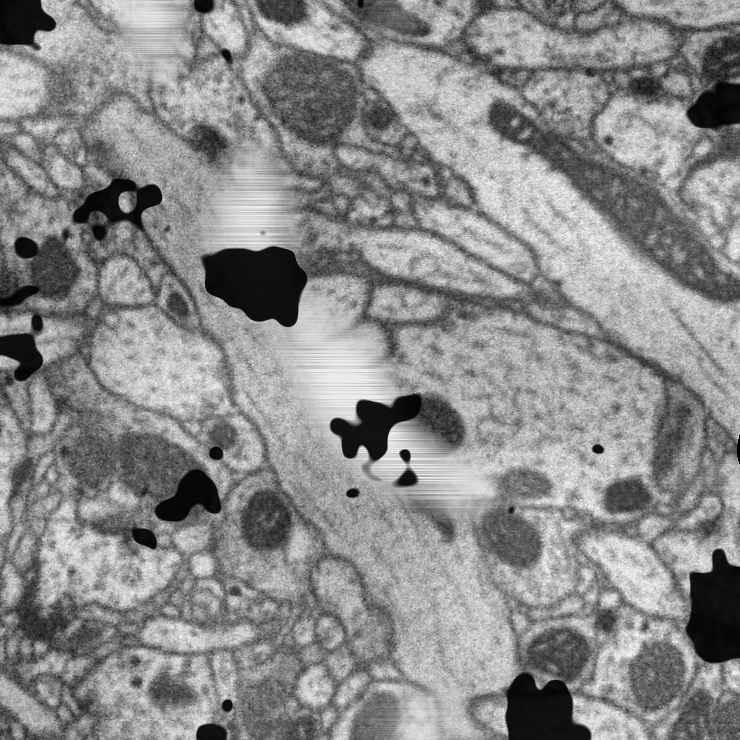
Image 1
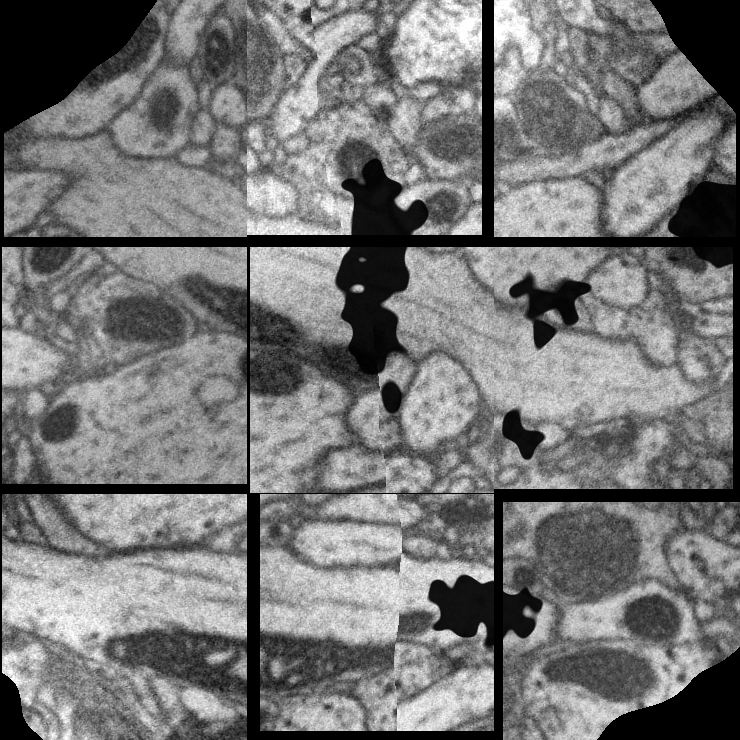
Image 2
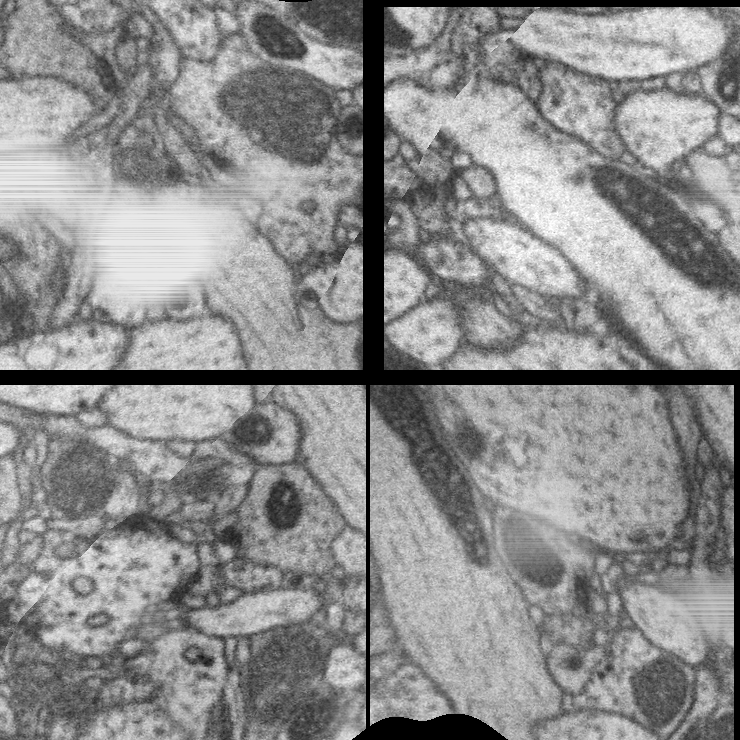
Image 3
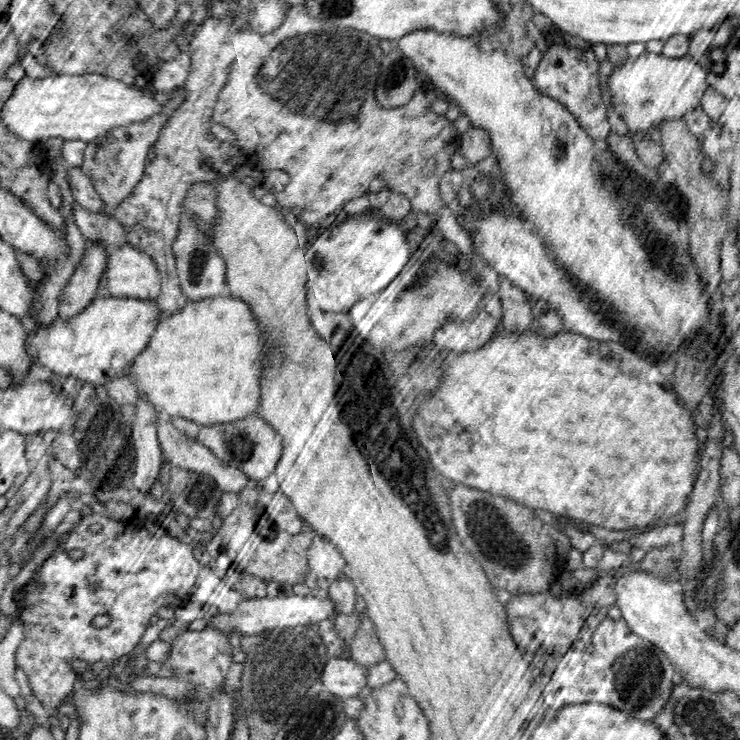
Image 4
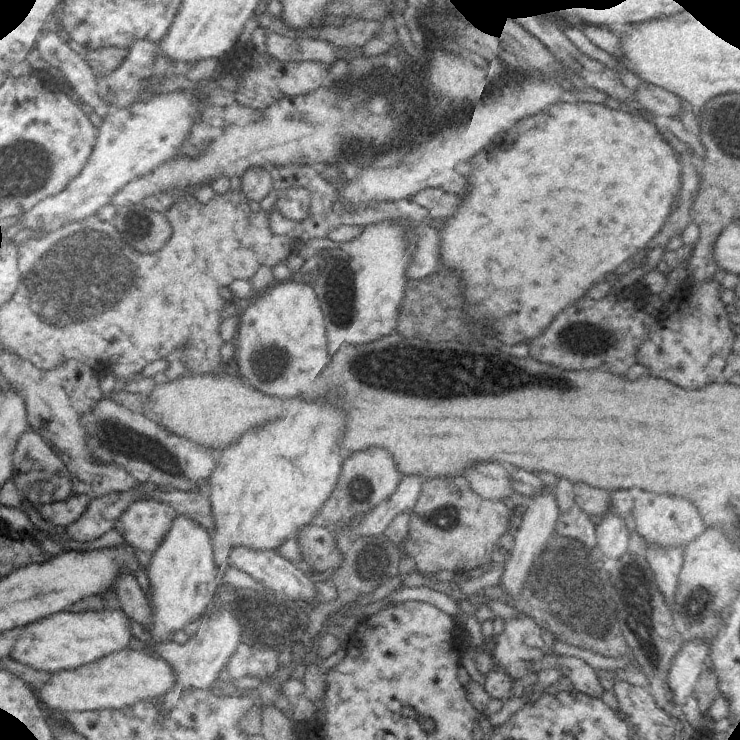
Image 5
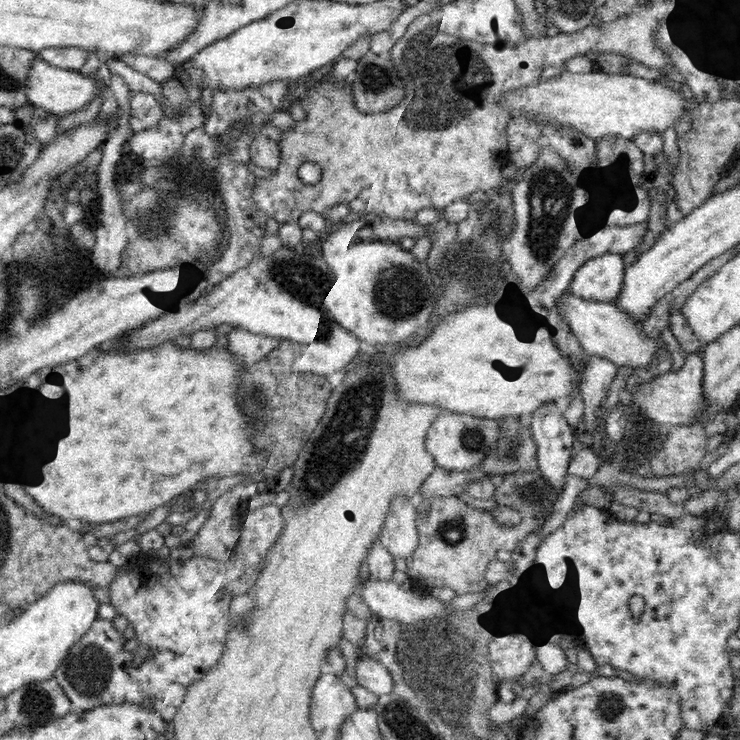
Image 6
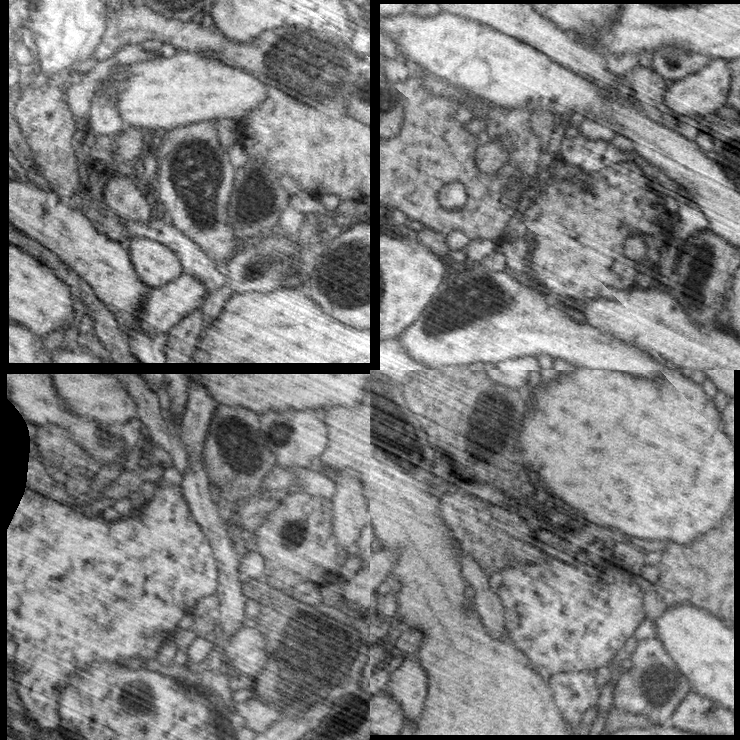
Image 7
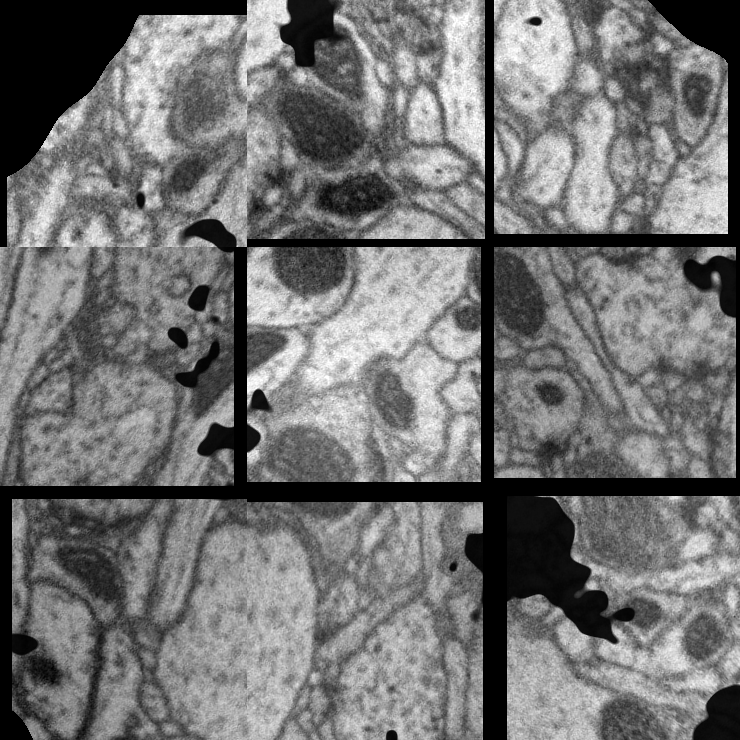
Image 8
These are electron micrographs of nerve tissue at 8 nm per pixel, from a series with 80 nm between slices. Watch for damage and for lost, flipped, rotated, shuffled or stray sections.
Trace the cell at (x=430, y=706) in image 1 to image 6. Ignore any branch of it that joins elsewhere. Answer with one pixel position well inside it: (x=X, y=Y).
(x=331, y=704)

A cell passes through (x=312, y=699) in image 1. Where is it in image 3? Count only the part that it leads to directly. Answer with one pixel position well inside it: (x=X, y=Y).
(x=346, y=669)

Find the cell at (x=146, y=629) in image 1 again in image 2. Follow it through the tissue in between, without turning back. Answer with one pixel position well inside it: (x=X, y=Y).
(x=295, y=107)

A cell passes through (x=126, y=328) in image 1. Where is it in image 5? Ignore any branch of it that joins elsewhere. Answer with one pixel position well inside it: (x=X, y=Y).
(x=279, y=468)

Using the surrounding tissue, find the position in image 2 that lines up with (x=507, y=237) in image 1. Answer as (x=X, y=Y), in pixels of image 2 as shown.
(x=352, y=559)

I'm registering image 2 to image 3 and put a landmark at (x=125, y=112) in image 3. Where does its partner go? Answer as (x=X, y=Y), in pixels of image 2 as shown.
(x=692, y=431)

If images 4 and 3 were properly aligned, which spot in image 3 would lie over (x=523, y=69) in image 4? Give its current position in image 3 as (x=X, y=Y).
(x=529, y=110)

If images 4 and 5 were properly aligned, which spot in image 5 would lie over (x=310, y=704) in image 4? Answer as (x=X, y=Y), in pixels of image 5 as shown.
(x=616, y=590)

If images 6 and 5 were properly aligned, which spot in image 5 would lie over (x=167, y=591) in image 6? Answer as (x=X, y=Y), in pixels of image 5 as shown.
(x=686, y=316)

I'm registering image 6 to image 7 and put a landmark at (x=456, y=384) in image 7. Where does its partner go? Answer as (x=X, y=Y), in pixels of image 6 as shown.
(x=289, y=369)

